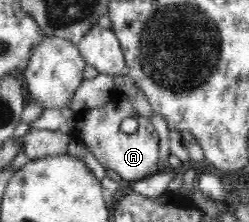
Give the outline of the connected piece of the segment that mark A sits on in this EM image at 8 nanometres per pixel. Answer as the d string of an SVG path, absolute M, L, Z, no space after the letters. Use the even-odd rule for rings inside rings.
M125 97L111 100L108 104L81 113L74 135L92 152L105 169L113 170L120 174L124 182L136 181L141 178L159 173L158 165L159 140L154 125L148 118L140 116ZM124 118L136 118L138 129L134 134L128 135L120 129Z

